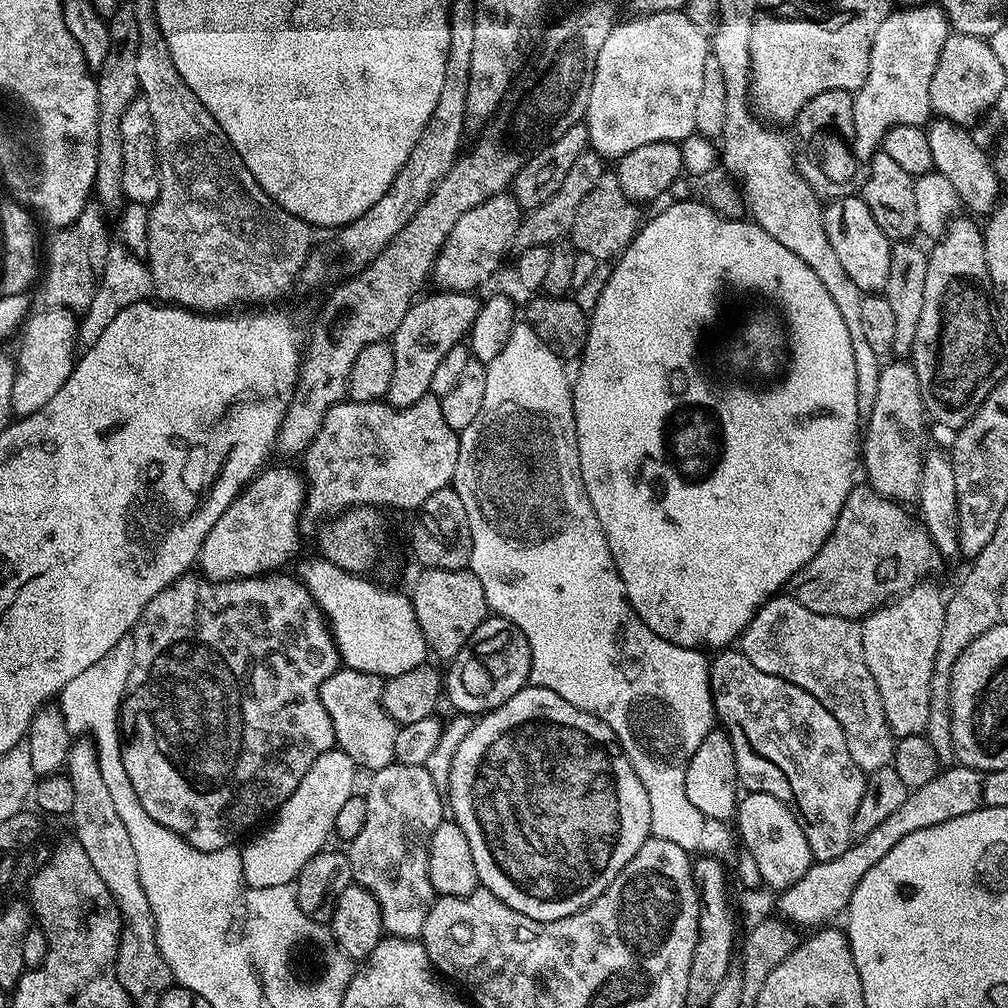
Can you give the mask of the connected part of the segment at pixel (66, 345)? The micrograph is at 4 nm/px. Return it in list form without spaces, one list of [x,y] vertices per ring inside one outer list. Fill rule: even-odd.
[[[44,306],[41,309],[41,312],[33,311],[24,320],[24,337],[20,340],[20,349],[14,352],[16,377],[12,387],[12,411],[17,417],[42,410],[42,406],[46,406],[46,402],[50,402],[50,398],[62,390],[78,359],[80,326],[77,313],[71,308]]]

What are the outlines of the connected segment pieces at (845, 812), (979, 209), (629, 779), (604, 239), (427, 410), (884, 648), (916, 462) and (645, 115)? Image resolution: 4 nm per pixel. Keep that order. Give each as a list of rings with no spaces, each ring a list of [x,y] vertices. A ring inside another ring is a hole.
[[[720,652],[711,657],[708,677],[712,687],[712,710],[719,727],[727,732],[733,743],[734,759],[737,763],[739,787],[748,792],[774,794],[794,814],[806,842],[810,842],[813,861],[838,858],[854,837],[854,814],[858,814],[858,802],[862,802],[866,773],[850,758],[850,746],[846,746],[846,734],[838,726],[838,718],[814,694],[778,678],[766,674],[750,662],[743,652]]]
[[[936,118],[927,125],[928,142],[930,144],[930,158],[935,171],[942,174],[942,178],[947,178],[950,181],[950,186],[954,186],[956,191],[956,199],[961,205],[964,204],[969,213],[975,214],[977,217],[984,218],[991,213],[994,205],[1001,199],[1002,183],[999,177],[996,176],[992,169],[989,160],[989,153],[976,143],[973,133],[967,127],[955,124],[943,118]]]
[[[525,686],[493,712],[485,712],[462,738],[451,764],[447,765],[447,772],[446,800],[450,805],[450,816],[460,827],[462,834],[466,834],[466,842],[470,842],[470,854],[474,854],[474,870],[479,887],[506,902],[506,906],[518,910],[518,914],[526,914],[526,918],[534,918],[538,922],[554,922],[558,918],[566,918],[594,902],[594,898],[598,898],[604,893],[606,886],[614,882],[622,866],[626,866],[626,862],[630,862],[630,858],[638,854],[640,845],[650,839],[650,798],[646,798],[646,786],[642,786],[634,766],[620,748],[610,726],[606,726],[606,722],[602,722],[594,714],[578,710],[578,706],[570,706],[570,702],[566,702],[566,698],[558,698],[554,690]]]
[[[605,171],[604,176],[598,178],[598,186],[594,186],[594,190],[586,194],[582,206],[578,206],[578,215],[574,218],[570,242],[581,257],[593,256],[596,260],[611,261],[619,257],[640,231],[642,219],[640,220],[639,211],[641,212],[641,209],[636,201],[622,194],[622,186],[618,182],[615,171]]]
[[[429,394],[408,408],[395,408],[387,402],[358,402],[345,399],[326,414],[318,434],[308,443],[302,454],[306,481],[303,515],[312,520],[327,521],[349,508],[375,506],[388,508],[412,508],[418,510],[438,490],[449,487],[454,478],[454,466],[458,466],[460,438],[442,418],[442,406],[437,397]]]
[[[932,582],[918,583],[909,592],[903,592],[895,600],[890,600],[888,603],[883,604],[882,607],[874,609],[870,615],[863,617],[862,623],[860,624],[860,629],[862,630],[862,650],[866,658],[866,666],[874,678],[874,686],[878,686],[878,694],[882,698],[882,710],[886,712],[886,722],[890,726],[893,736],[897,738],[921,735],[926,726],[926,714],[930,712],[930,674],[934,670],[934,654],[938,654],[938,638],[942,634],[946,600],[943,595],[940,597],[940,592],[934,585],[928,583]]]
[[[896,358],[893,364],[885,363],[878,374],[878,394],[874,394],[874,406],[862,428],[862,472],[868,475],[867,487],[875,490],[880,496],[897,502],[915,501],[918,497],[918,486],[922,474],[922,462],[926,445],[924,445],[924,420],[926,413],[922,402],[922,390],[918,374],[907,359]]]
[[[683,10],[678,12],[649,12],[637,15],[636,20],[628,20],[625,24],[617,23],[610,30],[610,38],[606,38],[606,43],[602,45],[602,50],[598,50],[598,62],[594,66],[594,86],[590,86],[590,102],[586,106],[586,114],[583,123],[588,126],[588,142],[591,151],[597,152],[604,157],[605,161],[616,162],[621,156],[630,154],[637,146],[647,146],[650,142],[666,142],[675,140],[684,142],[688,135],[696,132],[694,117],[698,110],[698,94],[702,94],[702,70],[706,70],[706,62],[710,59],[710,36],[709,33],[698,30],[694,22]]]

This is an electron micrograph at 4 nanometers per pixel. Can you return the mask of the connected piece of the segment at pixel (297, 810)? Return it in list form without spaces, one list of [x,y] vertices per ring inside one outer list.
[[[339,746],[314,758],[314,766],[310,766],[302,782],[298,782],[298,790],[294,790],[294,794],[290,794],[290,798],[286,798],[284,805],[276,809],[267,821],[268,829],[257,831],[251,837],[253,840],[240,848],[244,883],[248,887],[269,888],[292,884],[302,866],[306,866],[314,854],[325,851],[327,844],[324,843],[334,836],[334,818],[338,818],[338,810],[346,803],[346,798],[357,791],[356,772],[358,766],[350,754],[343,752]]]

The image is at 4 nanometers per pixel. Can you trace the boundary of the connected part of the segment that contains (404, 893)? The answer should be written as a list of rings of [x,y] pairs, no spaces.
[[[393,762],[387,764],[385,767],[375,769],[373,776],[368,784],[367,790],[364,790],[364,801],[366,802],[366,821],[362,826],[362,831],[357,838],[349,841],[347,847],[348,861],[351,862],[351,872],[353,881],[361,887],[367,889],[375,897],[381,909],[381,920],[383,929],[392,936],[406,937],[408,939],[415,939],[419,937],[422,926],[425,925],[426,915],[432,909],[433,902],[436,899],[433,890],[433,884],[430,882],[429,874],[429,840],[432,837],[433,831],[438,828],[442,820],[446,816],[446,804],[443,793],[438,790],[438,786],[433,778],[431,769],[425,765],[415,764],[414,766],[406,766],[405,763]]]

